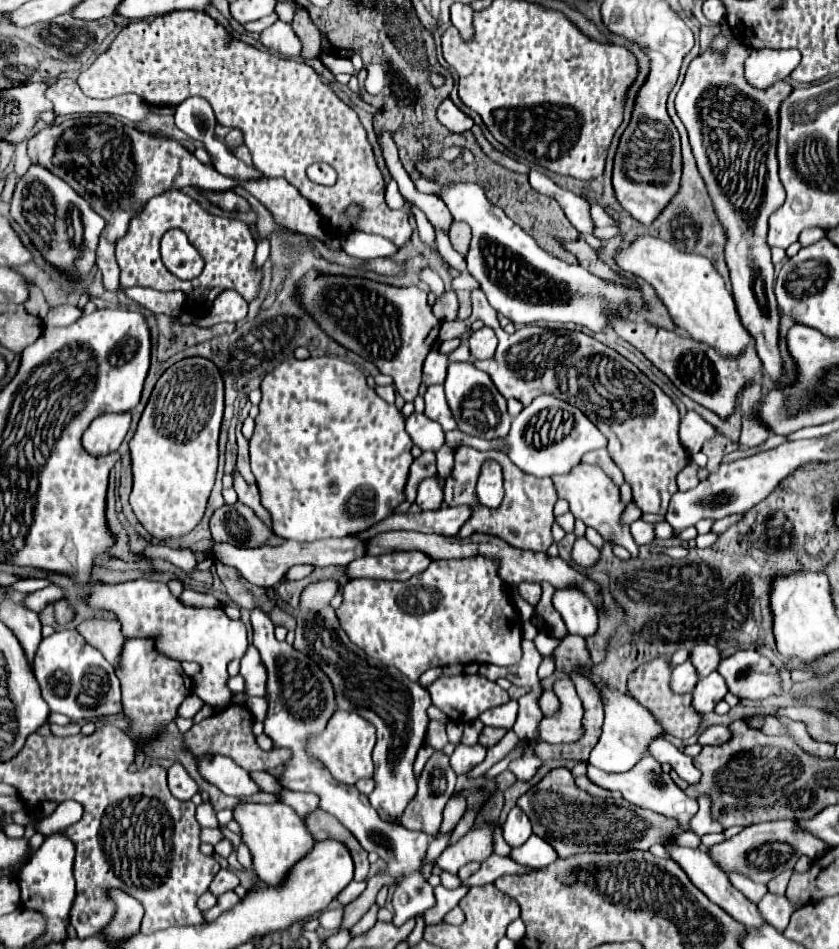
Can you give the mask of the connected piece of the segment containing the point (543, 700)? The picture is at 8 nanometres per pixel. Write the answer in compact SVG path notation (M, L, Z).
M542 692L540 696L540 710L544 712L544 716L548 714L554 714L558 708L558 698L554 692Z

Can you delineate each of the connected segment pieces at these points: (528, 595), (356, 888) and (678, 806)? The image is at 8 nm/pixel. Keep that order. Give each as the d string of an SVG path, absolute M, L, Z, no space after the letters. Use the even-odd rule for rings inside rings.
M520 584L518 586L518 594L528 602L528 604L536 604L540 600L540 584Z
M352 880L340 894L338 894L338 902L342 904L342 906L346 906L348 902L352 902L356 896L360 896L360 892L363 892L366 887L366 883L364 882L356 882Z
M648 756L648 758L642 758L632 770L626 770L626 772L620 772L620 774L608 774L604 770L598 770L590 764L586 764L586 776L596 784L596 786L602 786L602 788L608 788L608 790L618 790L622 792L622 796L636 804L636 806L642 806L642 808L648 808L652 812L658 812L658 814L664 814L664 816L670 816L670 818L676 818L682 826L682 830L688 830L688 822L690 818L698 812L698 802L688 798L676 784L674 780L670 778L668 772L662 770L660 762L656 762L654 756Z

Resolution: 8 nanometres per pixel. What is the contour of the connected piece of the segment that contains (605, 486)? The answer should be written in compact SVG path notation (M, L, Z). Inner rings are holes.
M578 464L574 466L568 474L564 476L556 476L552 478L556 484L556 492L558 498L566 498L570 502L570 512L580 518L586 526L592 526L598 530L598 534L606 540L606 542L616 542L620 546L624 546L632 558L638 558L638 544L634 542L634 538L630 536L628 526L620 526L620 514L624 510L624 504L620 502L620 492L618 486L614 486L614 482L598 468L592 464Z

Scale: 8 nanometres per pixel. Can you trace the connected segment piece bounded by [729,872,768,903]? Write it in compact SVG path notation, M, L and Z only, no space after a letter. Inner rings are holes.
M732 872L729 875L729 880L734 887L737 887L749 900L754 903L760 902L764 894L768 892L766 885L752 882L747 877L737 872Z

